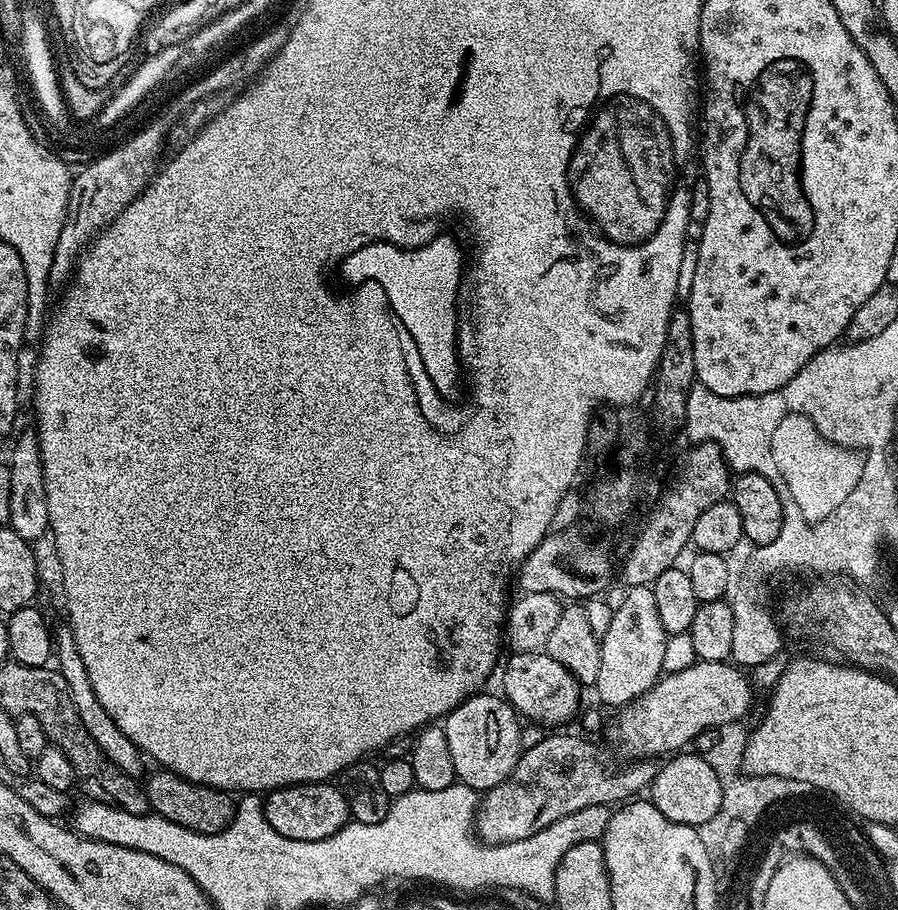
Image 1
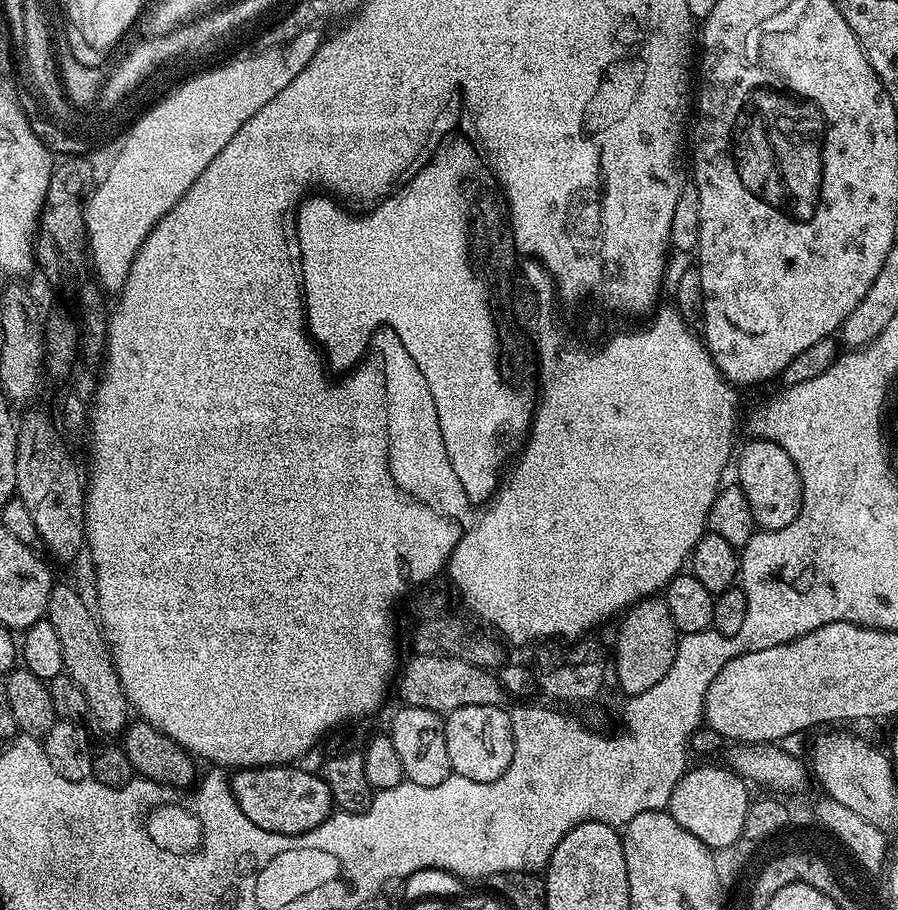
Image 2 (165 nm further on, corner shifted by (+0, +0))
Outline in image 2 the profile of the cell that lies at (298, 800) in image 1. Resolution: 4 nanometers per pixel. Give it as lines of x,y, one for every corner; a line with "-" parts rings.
275,764
269,768
241,768
231,773
230,783
234,798
242,814
246,814
246,818
250,818
254,826
262,826
262,830
270,830
274,834
297,836
314,830
314,826
322,826
324,819
332,815
334,805
326,782
315,771
307,772
304,768
296,767
300,766

